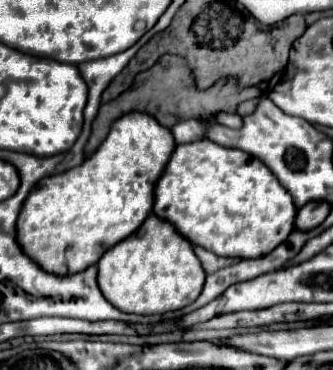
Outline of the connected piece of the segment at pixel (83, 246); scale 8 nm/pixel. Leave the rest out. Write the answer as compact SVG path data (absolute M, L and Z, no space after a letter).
M127 113L119 117L99 149L85 159L81 165L41 179L27 195L23 209L17 219L17 243L27 257L31 257L43 271L55 275L75 275L95 265L101 255L125 239L129 233L137 231L141 223L153 209L153 187L161 177L165 163L175 149L175 141L169 129L161 127L147 113Z

